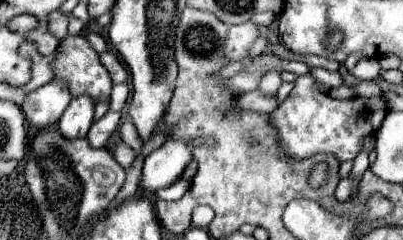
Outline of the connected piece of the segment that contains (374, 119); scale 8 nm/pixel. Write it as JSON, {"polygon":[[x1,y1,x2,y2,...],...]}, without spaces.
{"polygon":[[299,75,289,97,269,113,271,127,277,131,277,145,291,161,309,159,317,153,331,153,343,161,351,161,363,149,367,137,373,137,381,127,387,113,385,95,375,97,353,97,353,99,333,99,319,91,317,81,311,75]]}

